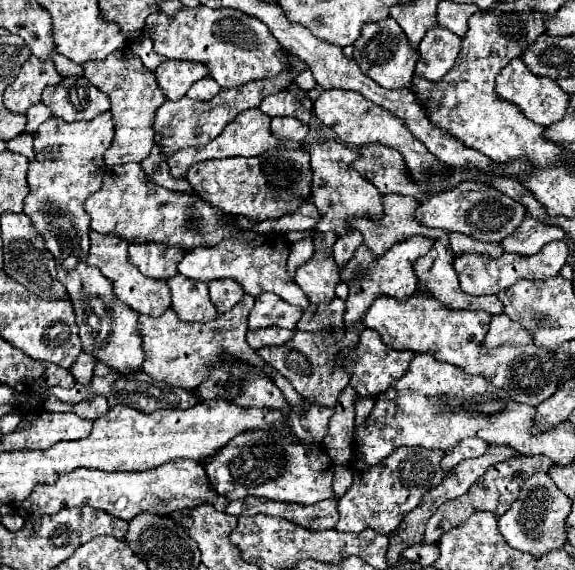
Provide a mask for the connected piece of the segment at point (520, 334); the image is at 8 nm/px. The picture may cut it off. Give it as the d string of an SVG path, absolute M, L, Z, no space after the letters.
M495 315L491 327L481 341L481 351L491 353L497 347L525 347L533 343L533 335L525 331L517 321L511 321L507 315Z

